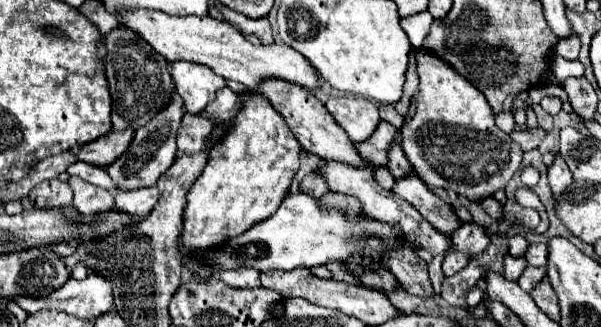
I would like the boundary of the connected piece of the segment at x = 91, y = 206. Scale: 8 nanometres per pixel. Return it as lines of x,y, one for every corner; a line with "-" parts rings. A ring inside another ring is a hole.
77,176
69,178
69,186
73,188
73,208
77,208
79,214
95,214
95,212
105,212
113,208
113,194
105,188
93,186

